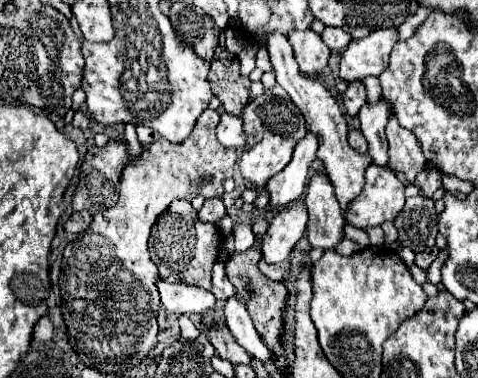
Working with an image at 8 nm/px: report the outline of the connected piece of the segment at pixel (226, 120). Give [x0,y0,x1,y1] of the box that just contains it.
[216,111,244,147]

